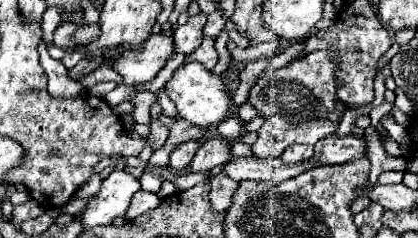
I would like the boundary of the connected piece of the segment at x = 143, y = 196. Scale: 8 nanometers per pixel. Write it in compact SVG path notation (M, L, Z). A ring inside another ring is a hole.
M141 189L141 191L137 191L137 193L133 195L131 205L129 205L129 209L127 209L125 215L127 215L127 219L131 221L131 219L147 213L149 209L155 209L159 203L161 203L161 199L159 199L155 193L149 193L149 191L143 191L143 189Z

